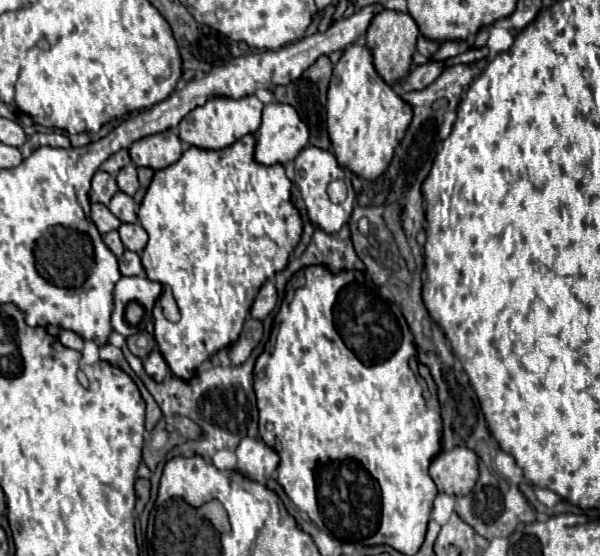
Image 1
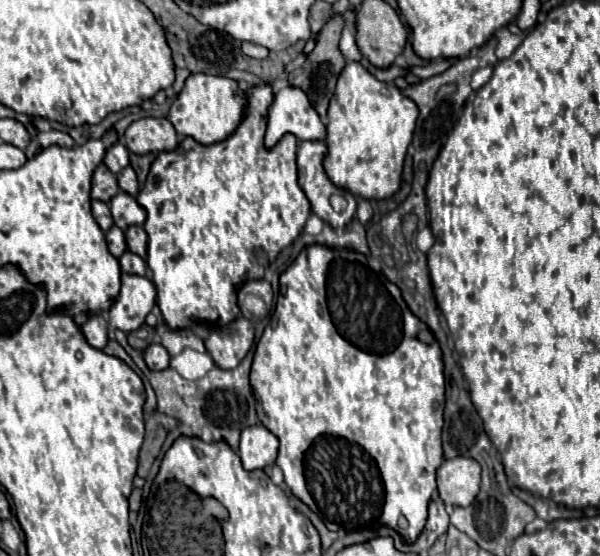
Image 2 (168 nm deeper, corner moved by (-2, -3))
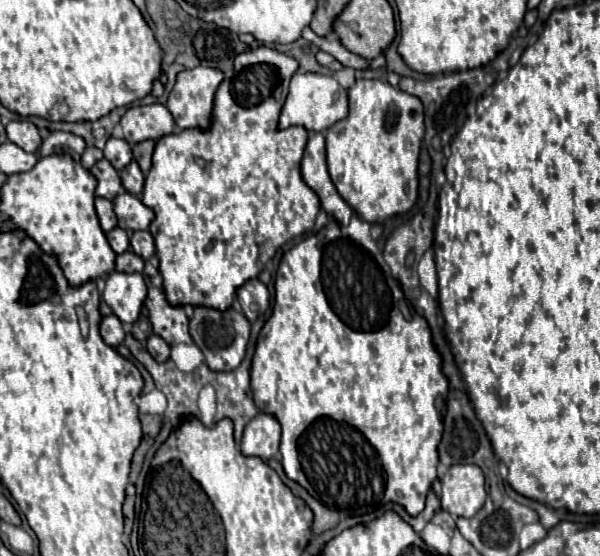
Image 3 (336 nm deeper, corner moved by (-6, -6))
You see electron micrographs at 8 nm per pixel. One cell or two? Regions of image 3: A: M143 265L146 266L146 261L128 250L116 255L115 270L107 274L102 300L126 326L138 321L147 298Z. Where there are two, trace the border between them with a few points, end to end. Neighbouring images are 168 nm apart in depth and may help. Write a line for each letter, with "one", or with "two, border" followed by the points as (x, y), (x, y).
A: two, border (115, 270), (130, 272), (144, 273)

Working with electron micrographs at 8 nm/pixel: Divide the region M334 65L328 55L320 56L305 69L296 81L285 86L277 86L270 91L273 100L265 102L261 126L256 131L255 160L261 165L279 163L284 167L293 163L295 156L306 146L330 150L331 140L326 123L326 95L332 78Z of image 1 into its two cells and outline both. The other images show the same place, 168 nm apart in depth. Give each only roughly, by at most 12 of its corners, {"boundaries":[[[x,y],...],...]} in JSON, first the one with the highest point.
{"boundaries":[[[320,56],[296,81],[270,91],[310,131],[308,146],[331,149],[326,95],[334,65]],[[264,104],[255,160],[287,167],[310,131],[293,106]]]}

